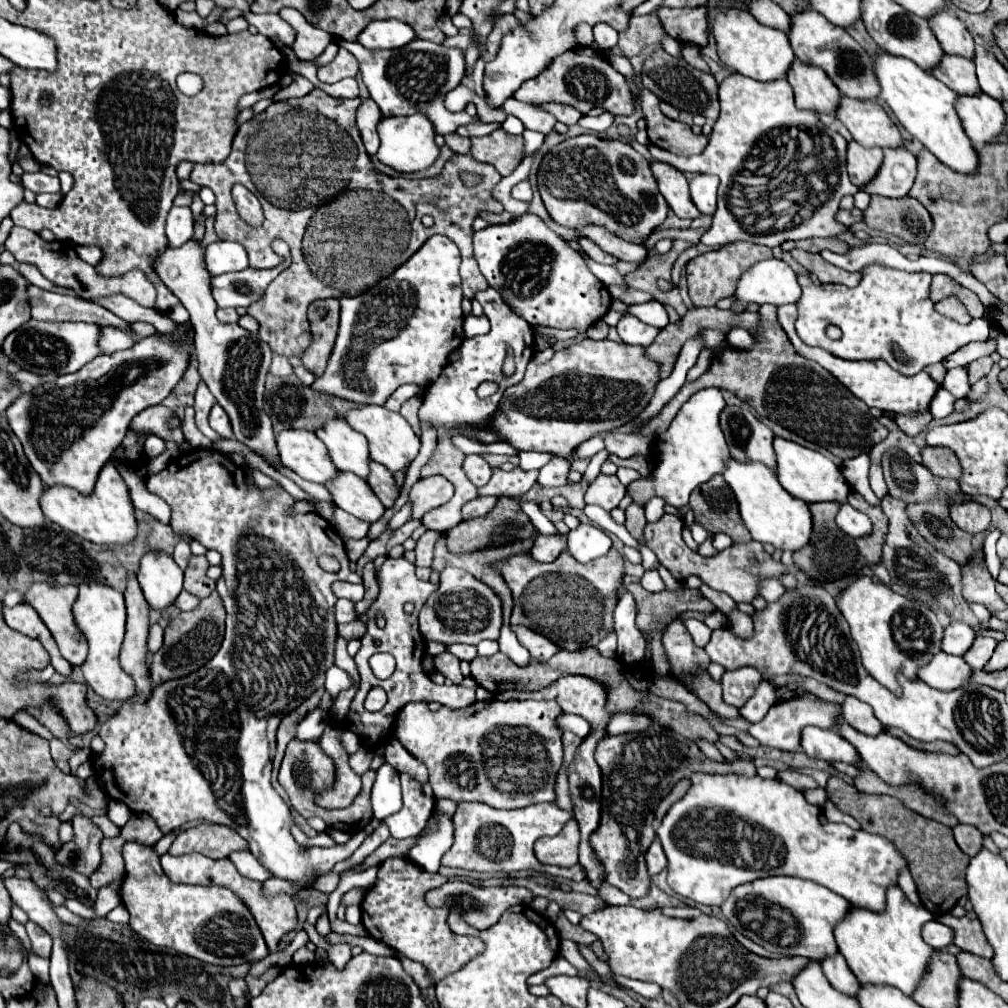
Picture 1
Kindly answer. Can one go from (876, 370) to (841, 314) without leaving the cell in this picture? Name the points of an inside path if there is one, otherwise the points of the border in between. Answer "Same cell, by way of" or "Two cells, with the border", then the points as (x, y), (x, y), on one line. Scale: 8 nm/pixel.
Two cells, with the border (815, 347), (826, 349), (826, 351), (840, 359), (883, 359), (894, 369), (909, 377), (916, 375), (916, 373)

